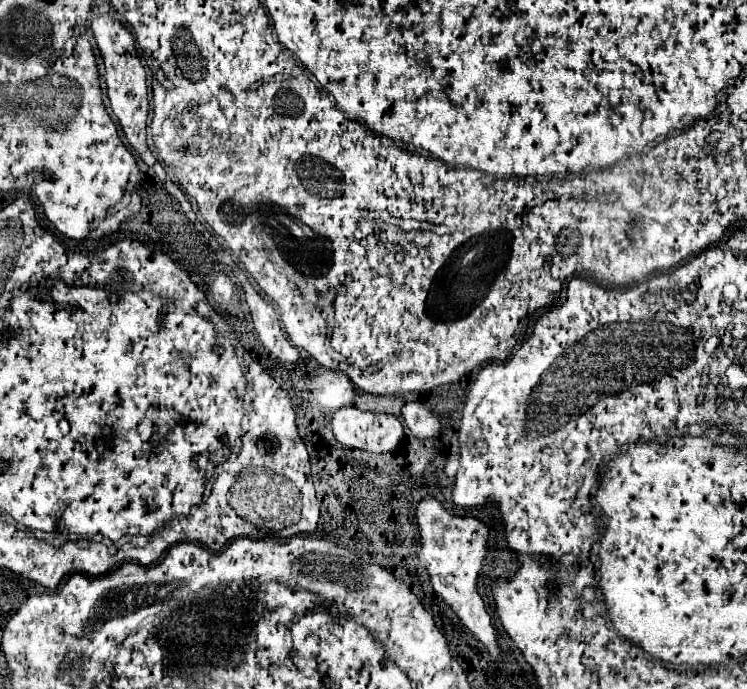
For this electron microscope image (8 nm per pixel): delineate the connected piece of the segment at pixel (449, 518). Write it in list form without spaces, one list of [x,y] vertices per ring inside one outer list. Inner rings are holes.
[[[424,496],[416,506],[416,522],[420,530],[420,552],[418,558],[430,574],[434,592],[452,608],[452,612],[462,620],[462,624],[482,642],[488,656],[500,664],[504,658],[502,648],[498,646],[498,632],[492,626],[492,618],[486,610],[484,598],[478,592],[478,572],[482,570],[488,556],[488,526],[474,516],[456,516],[450,514],[440,500],[434,496]]]

